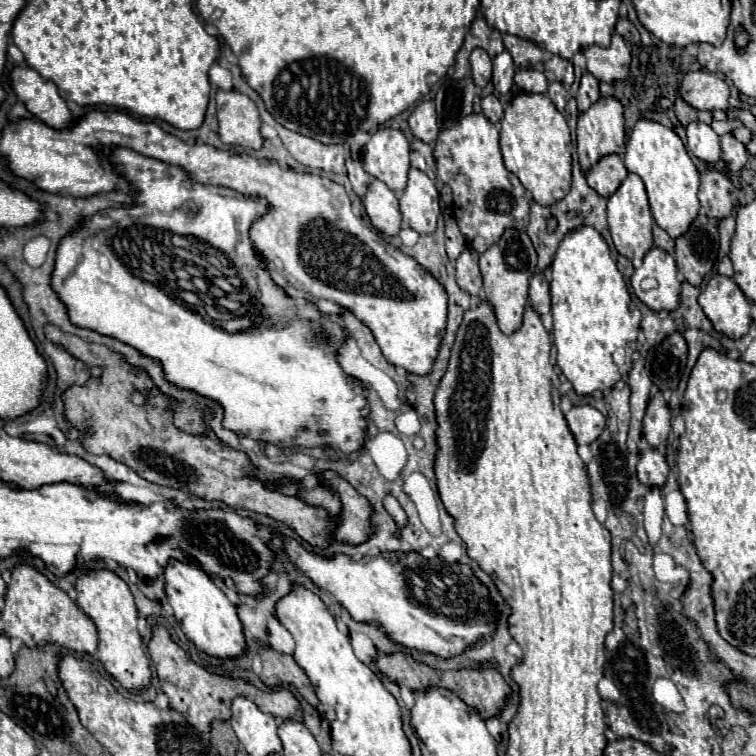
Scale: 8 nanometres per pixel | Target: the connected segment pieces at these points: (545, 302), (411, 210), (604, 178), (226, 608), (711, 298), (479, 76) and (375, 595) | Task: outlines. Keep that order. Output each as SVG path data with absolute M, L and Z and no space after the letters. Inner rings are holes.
M542 272L530 280L530 306L542 316L550 312L550 284Z
M410 168L404 200L400 196L400 212L404 206L402 220L418 234L432 234L440 214L439 202L440 196L434 182L424 172Z
M618 154L602 156L598 160L598 164L594 164L586 172L588 184L604 198L608 198L612 192L616 192L616 188L624 180L624 176L628 176L628 172L626 172L626 166Z
M172 560L164 570L164 578L166 578L168 602L174 608L174 618L180 624L182 632L198 650L220 660L226 658L234 660L246 652L244 628L236 614L236 608L230 604L226 594L208 578L208 574L200 570L196 562L184 564Z
M714 274L698 296L698 304L718 332L730 338L742 338L748 332L750 302L730 276Z
M476 48L470 54L470 66L472 66L474 84L478 88L484 88L492 78L492 60L490 60L490 56L482 48Z
M282 536L282 552L320 590L334 596L336 602L348 610L352 620L378 626L392 642L404 648L440 658L454 658L468 646L490 640L496 632L496 626L488 628L482 624L462 624L462 618L440 616L416 604L410 594L410 580L420 580L422 576L422 556L416 552L382 552L376 556L362 556L362 560L354 562L346 554L336 554L332 558L312 554L288 536Z

